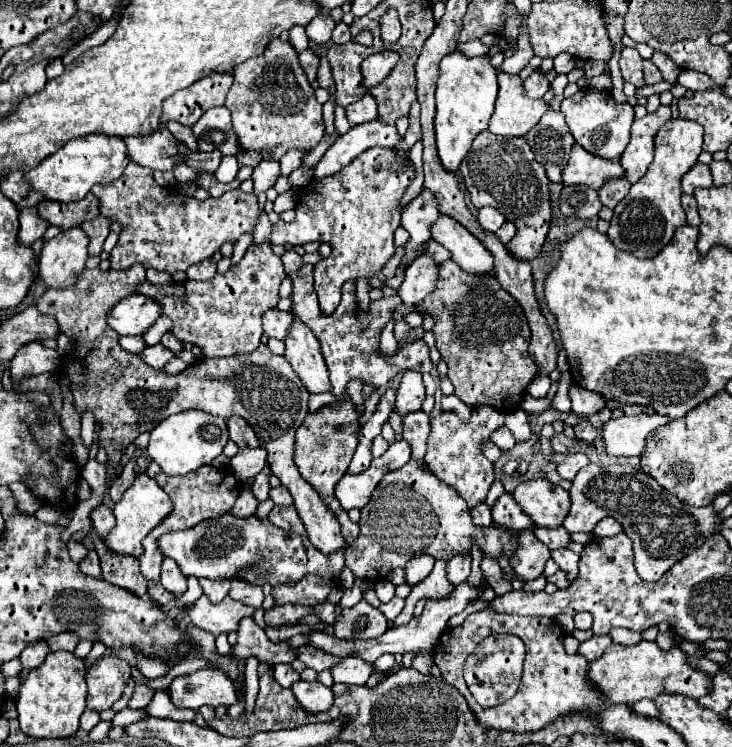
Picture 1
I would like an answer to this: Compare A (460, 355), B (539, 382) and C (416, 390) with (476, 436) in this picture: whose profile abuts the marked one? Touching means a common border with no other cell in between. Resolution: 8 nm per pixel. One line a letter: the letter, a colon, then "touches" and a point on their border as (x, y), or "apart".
A: touches (491, 406)
B: apart
C: apart

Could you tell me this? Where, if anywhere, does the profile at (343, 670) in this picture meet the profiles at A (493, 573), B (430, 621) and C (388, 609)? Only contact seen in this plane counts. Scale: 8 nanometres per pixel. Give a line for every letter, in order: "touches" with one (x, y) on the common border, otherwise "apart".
A: apart
B: touches (358, 657)
C: apart

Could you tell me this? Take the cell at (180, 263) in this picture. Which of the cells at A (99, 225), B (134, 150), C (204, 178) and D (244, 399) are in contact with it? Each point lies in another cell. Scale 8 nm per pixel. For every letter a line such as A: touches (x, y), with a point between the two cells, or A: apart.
A: touches (105, 217)
B: touches (142, 166)
C: touches (223, 193)
D: touches (129, 267)

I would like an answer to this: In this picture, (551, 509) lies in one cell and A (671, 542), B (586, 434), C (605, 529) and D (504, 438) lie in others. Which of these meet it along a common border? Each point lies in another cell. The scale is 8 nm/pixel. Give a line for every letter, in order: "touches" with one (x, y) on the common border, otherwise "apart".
A: touches (569, 507)
B: apart
C: apart
D: apart

